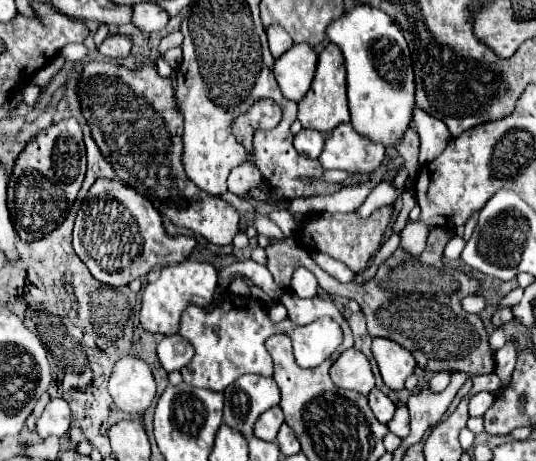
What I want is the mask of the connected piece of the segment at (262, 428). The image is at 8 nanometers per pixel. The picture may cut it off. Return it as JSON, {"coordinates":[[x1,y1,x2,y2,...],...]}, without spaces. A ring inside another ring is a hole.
{"coordinates":[[279,407,267,409,255,423,255,437,263,441,275,441,281,423,283,423,283,411]]}

